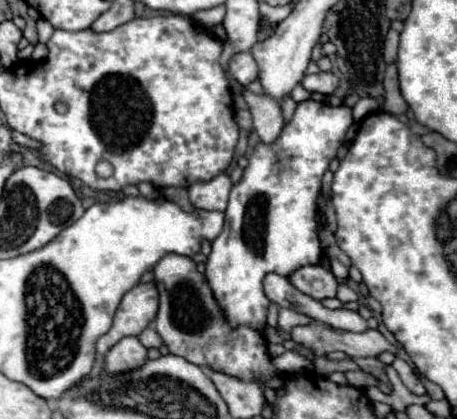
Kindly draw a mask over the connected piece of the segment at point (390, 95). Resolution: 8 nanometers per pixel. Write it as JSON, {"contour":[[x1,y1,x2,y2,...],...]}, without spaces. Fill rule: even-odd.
{"contour":[[395,63,387,65,385,71,385,111,393,115,401,115,407,111,407,103,399,91,399,81,397,81,397,67]]}

